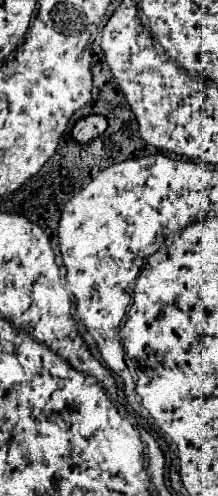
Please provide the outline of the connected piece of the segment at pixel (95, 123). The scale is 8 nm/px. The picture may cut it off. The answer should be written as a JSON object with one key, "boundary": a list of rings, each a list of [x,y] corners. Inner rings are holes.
{"boundary":[[[90,115],[90,117],[84,117],[80,119],[74,129],[72,129],[72,139],[80,145],[88,145],[92,139],[96,139],[98,135],[104,133],[106,129],[106,119],[102,115]]]}

